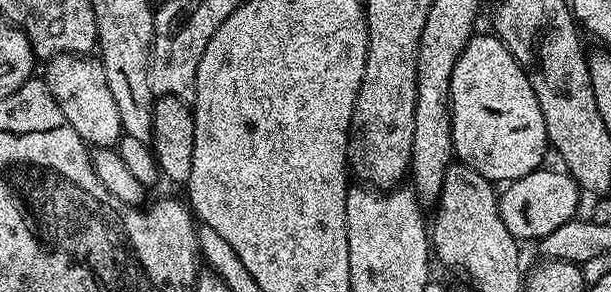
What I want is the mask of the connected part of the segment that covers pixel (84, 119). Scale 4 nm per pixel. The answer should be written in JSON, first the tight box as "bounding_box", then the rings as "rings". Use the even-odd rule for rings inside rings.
{"bounding_box":[46,54,122,148],"rings":[[[57,54],[47,63],[48,75],[46,81],[48,90],[54,96],[58,108],[62,108],[62,116],[78,132],[78,136],[92,148],[112,148],[119,143],[122,137],[118,107],[114,104],[113,93],[107,87],[106,72],[100,60],[83,54]]]}

